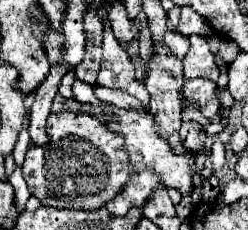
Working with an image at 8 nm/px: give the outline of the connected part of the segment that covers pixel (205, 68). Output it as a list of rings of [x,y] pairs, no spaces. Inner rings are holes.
[[[190,35],[190,51],[184,57],[184,79],[194,77],[204,77],[214,83],[220,77],[220,69],[216,67],[208,41],[200,35]]]

